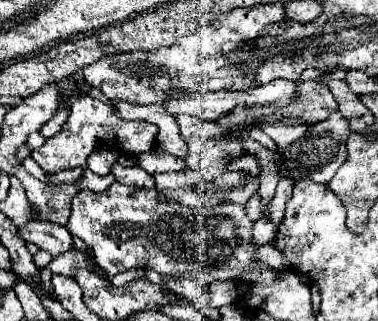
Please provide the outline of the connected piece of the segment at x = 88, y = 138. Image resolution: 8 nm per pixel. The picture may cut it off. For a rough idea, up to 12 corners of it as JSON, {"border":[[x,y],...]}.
{"border":[[70,97],[62,129],[32,151],[46,173],[84,167],[101,145],[140,155],[158,127]]}

